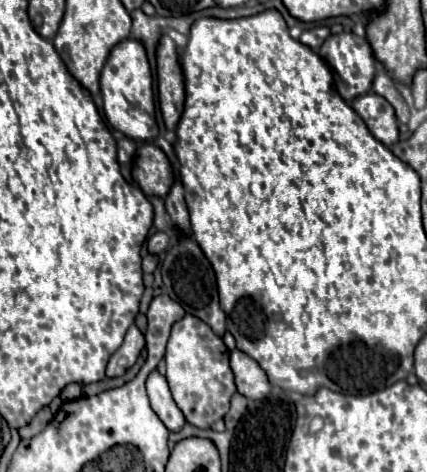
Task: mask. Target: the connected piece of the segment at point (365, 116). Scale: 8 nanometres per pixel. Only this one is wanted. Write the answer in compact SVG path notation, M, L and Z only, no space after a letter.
M369 91L367 95L359 95L359 99L355 99L351 107L365 121L371 135L383 145L389 147L399 139L399 123L395 117L395 109L387 103L387 99Z

